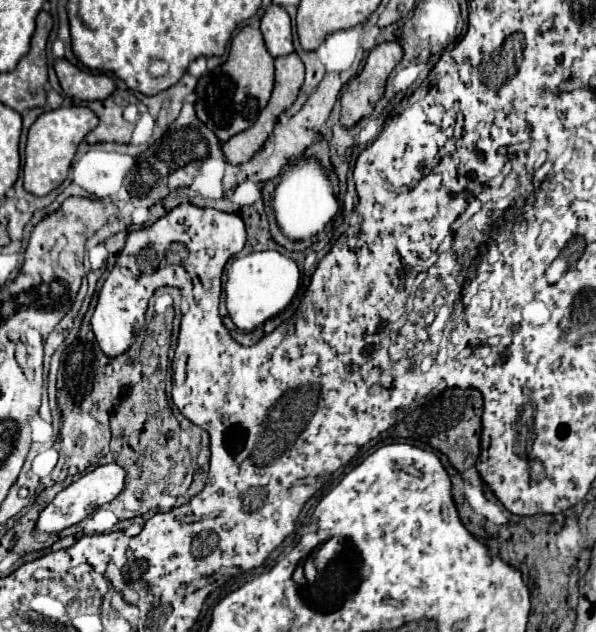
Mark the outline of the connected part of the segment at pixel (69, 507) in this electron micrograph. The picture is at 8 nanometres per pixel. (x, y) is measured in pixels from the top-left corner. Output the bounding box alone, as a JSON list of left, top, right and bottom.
[36,463,126,533]

